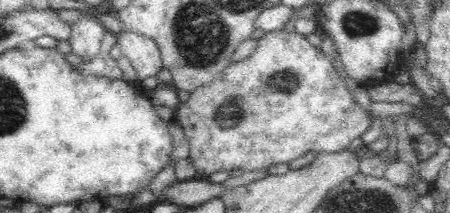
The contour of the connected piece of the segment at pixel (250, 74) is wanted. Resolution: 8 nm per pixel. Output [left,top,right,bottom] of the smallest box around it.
[174,30,372,178]

